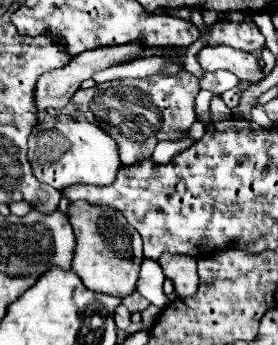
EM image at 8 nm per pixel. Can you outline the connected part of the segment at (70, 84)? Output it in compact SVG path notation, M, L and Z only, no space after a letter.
M131 43L131 45L125 45L125 47L101 47L101 49L93 49L93 51L83 51L83 55L75 55L75 57L67 63L67 67L49 71L49 73L45 73L45 75L39 79L37 89L35 89L35 105L37 105L37 109L65 107L65 105L69 103L71 95L79 89L81 81L89 79L95 71L101 71L101 69L107 69L107 67L113 67L113 65L123 63L125 57L135 55L135 53L139 53L141 49L143 49L141 45Z

